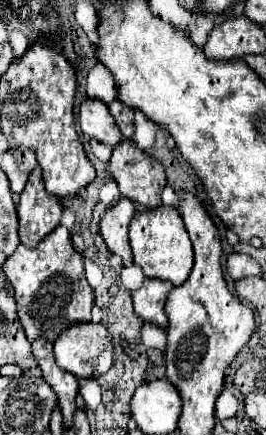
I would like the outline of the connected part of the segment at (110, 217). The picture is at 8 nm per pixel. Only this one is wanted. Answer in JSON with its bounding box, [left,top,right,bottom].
[100,199,136,265]

